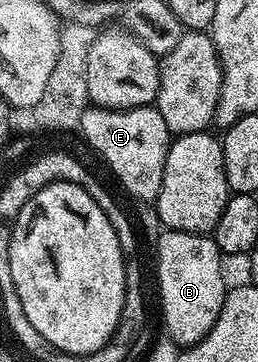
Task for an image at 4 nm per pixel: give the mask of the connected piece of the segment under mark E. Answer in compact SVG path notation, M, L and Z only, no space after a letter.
M140 105L137 109L86 108L81 116L79 133L105 160L105 165L117 176L124 192L131 197L150 203L156 202L159 187L163 187L163 167L167 163L167 151L171 134L163 115L156 107Z

